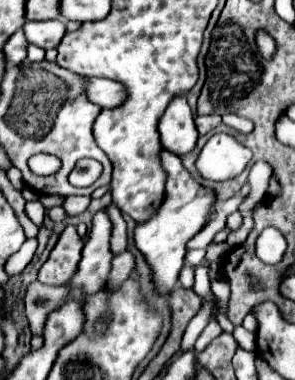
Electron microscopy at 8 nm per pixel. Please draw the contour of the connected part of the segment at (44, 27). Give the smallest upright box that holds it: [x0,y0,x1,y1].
[23,20,67,50]

